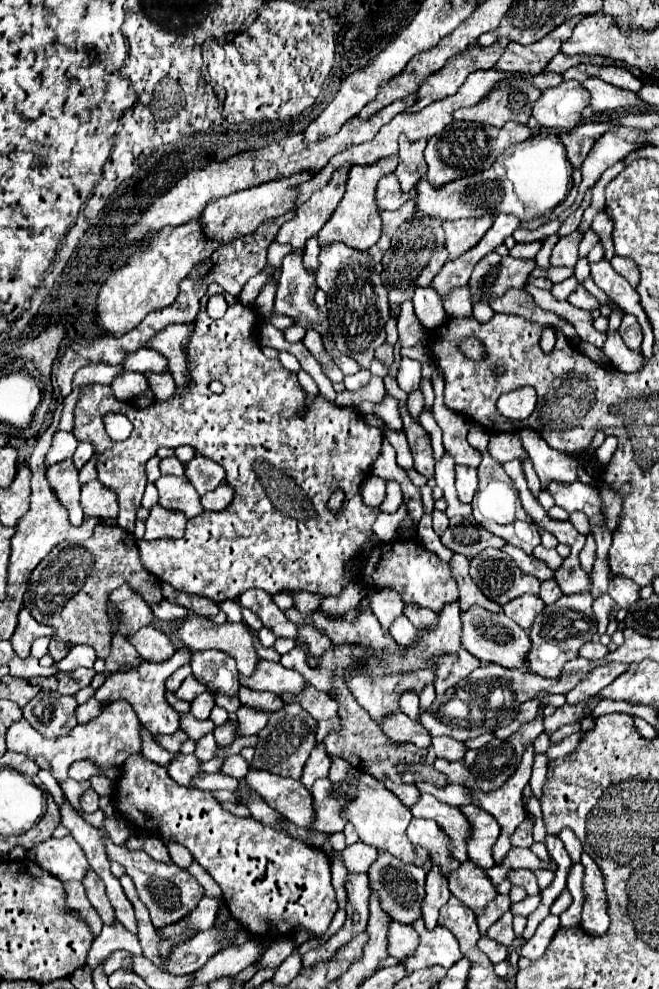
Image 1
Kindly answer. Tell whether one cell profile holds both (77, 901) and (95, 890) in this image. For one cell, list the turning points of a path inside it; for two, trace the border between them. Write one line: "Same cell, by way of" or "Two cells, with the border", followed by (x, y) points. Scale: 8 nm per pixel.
Two cells, with the border (83, 882), (86, 895), (92, 907), (96, 909), (102, 921), (105, 922)

